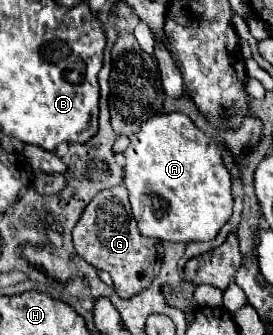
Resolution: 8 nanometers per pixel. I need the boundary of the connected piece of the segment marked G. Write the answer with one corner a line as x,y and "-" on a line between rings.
123,185
93,197
93,201
85,207
79,223
73,227
73,245
87,263
91,263
95,269
107,271
113,277
115,293
123,299
129,299
151,285
163,261
161,243
139,233
137,221
131,217
127,189

